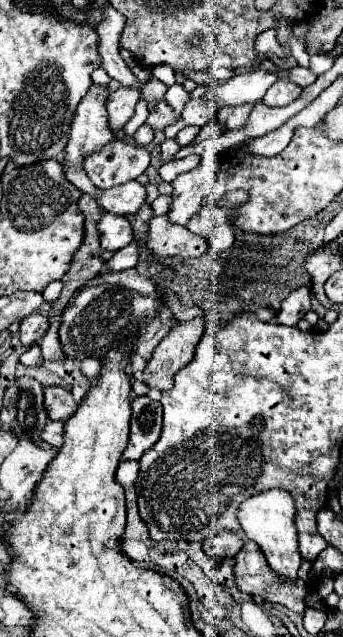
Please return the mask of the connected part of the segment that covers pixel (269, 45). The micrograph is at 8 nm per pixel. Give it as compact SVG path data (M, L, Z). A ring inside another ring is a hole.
M270 29L258 35L255 40L255 49L258 53L266 53L266 51L283 51L283 48L278 48L276 30Z

